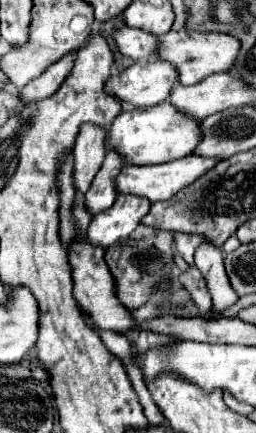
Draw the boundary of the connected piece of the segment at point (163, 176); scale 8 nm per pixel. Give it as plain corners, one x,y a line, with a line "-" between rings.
192,155
192,157
184,157
178,161
170,161
170,163
162,163
162,165
126,165
122,169
122,173
116,177
116,187
122,193
132,193
132,195
140,195
140,197
148,197
152,203
154,201
166,201
170,197
174,197
174,193
178,193
180,189
184,189
186,185
194,183
198,177
202,177
202,173
208,173
210,169
214,169
214,165
218,165
220,157
202,157
202,155

